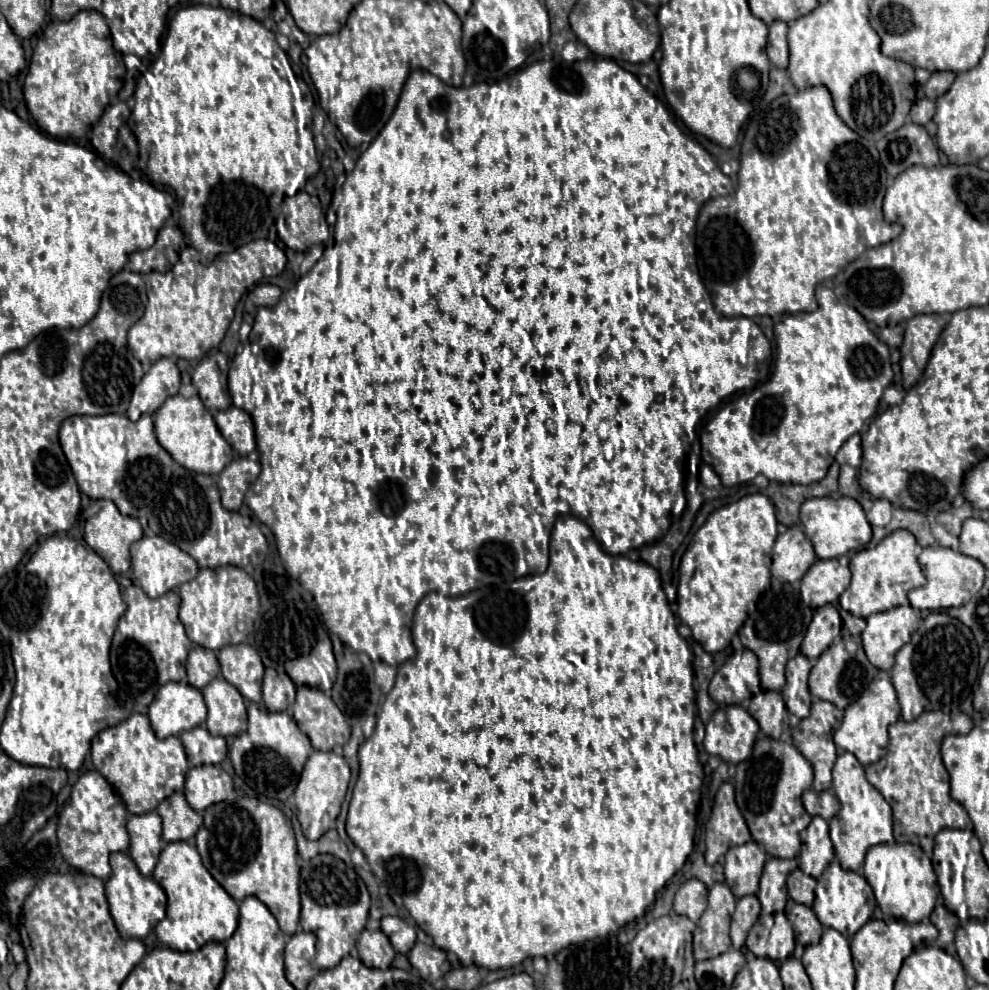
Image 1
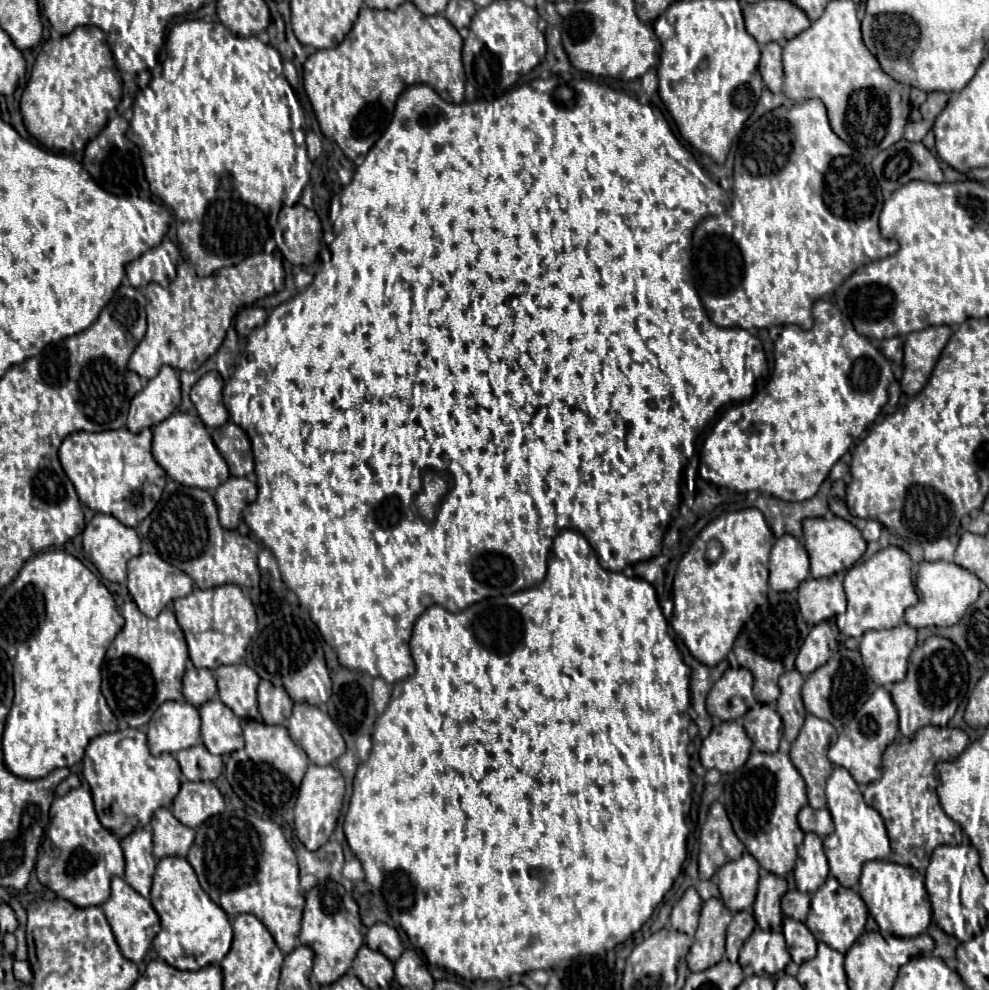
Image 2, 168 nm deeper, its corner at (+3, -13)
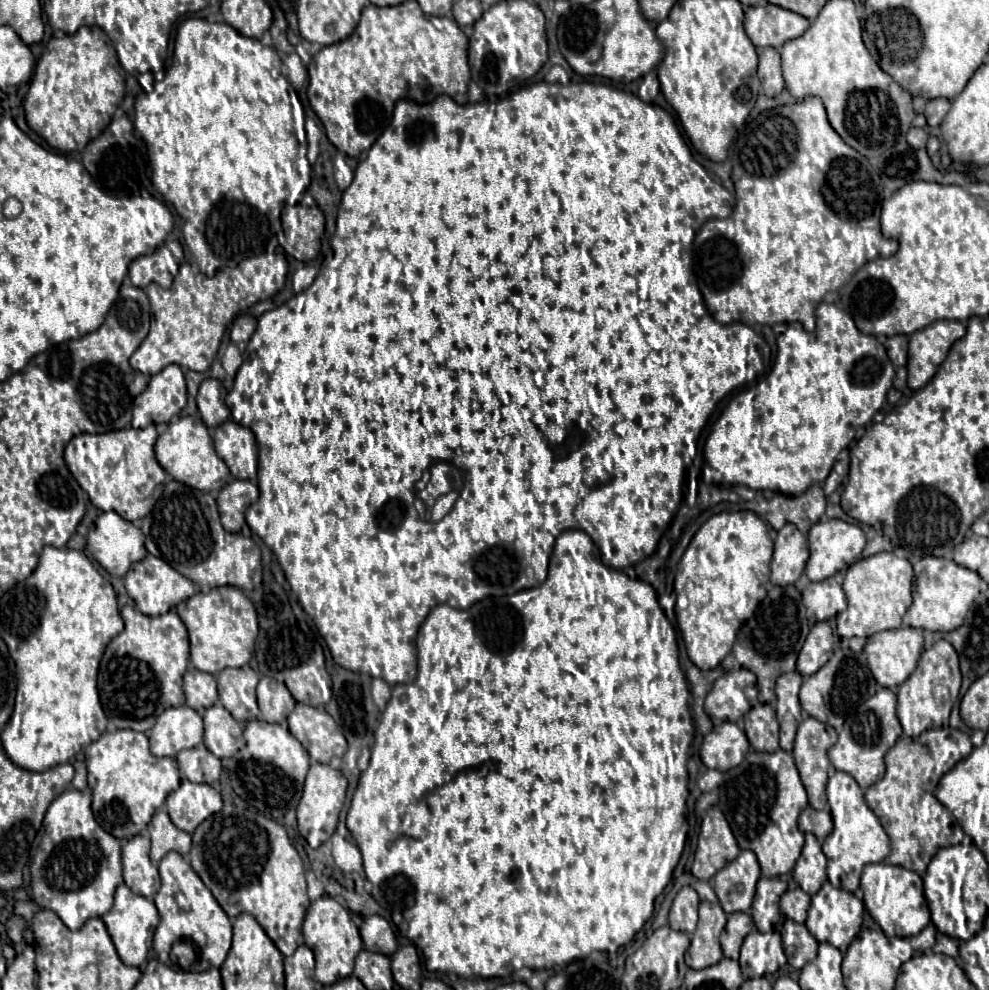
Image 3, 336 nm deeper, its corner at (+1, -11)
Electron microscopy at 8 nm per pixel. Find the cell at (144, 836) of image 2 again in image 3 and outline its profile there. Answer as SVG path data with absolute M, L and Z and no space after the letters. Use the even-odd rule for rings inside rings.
M135 835L123 847L123 879L125 885L141 897L153 899L159 891L159 873L149 859L151 841L145 835Z

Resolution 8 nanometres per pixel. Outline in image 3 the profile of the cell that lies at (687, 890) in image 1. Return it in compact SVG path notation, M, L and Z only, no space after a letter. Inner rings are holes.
M683 887L669 909L669 927L683 933L693 933L697 925L699 895L691 887Z

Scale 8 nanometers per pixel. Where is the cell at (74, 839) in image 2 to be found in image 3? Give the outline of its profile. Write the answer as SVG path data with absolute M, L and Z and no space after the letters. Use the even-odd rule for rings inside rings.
M77 789L63 791L47 809L43 837L35 849L25 879L27 895L41 909L57 913L63 925L77 931L87 919L103 917L113 905L113 893L123 883L121 845L111 833L99 829L91 813L91 797Z

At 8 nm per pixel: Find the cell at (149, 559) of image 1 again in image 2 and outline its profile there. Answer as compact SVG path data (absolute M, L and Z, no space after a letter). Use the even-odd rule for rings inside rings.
M141 553L133 557L127 563L127 567L129 567L129 575L127 575L129 593L137 603L137 607L141 609L141 613L145 613L147 617L157 617L171 601L189 595L189 591L193 589L193 579L189 575L185 575L181 569L169 565L159 555L153 553Z

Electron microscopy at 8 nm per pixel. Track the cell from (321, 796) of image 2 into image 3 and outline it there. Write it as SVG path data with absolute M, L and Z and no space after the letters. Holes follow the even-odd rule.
M323 763L311 765L311 769L307 773L307 779L305 779L303 797L297 805L299 833L307 839L307 843L311 847L319 847L327 839L331 839L331 835L335 833L339 811L341 811L343 801L345 801L345 793L347 793L347 779L341 771L337 771L329 765L323 765Z

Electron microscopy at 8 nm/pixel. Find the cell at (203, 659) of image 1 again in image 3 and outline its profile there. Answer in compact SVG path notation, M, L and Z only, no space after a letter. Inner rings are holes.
M189 669L183 677L183 691L187 697L187 705L195 711L203 711L217 703L217 683L209 673Z

